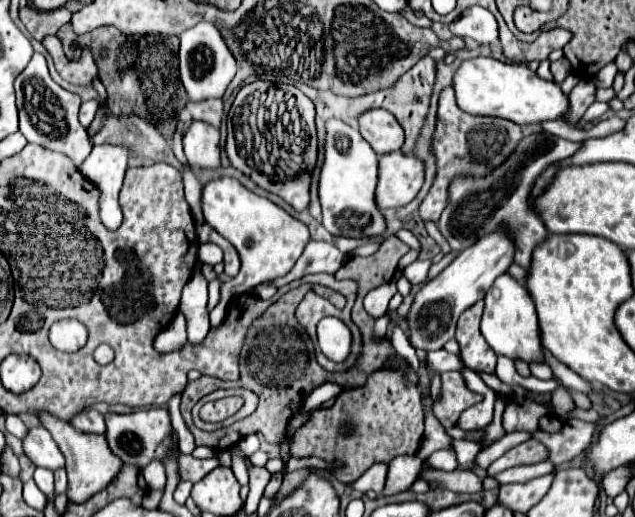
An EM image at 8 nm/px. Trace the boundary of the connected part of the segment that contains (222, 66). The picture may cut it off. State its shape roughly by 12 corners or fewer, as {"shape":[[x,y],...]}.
{"shape":[[208,21],[180,35],[192,101],[220,99],[236,61]]}

